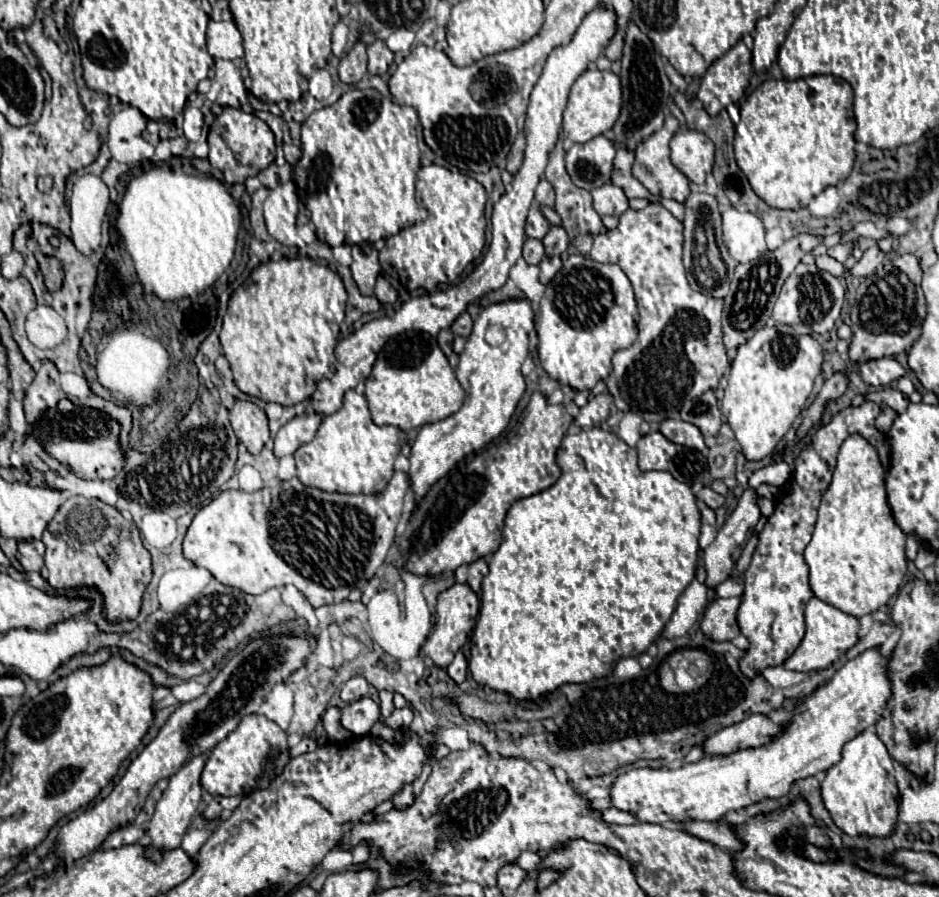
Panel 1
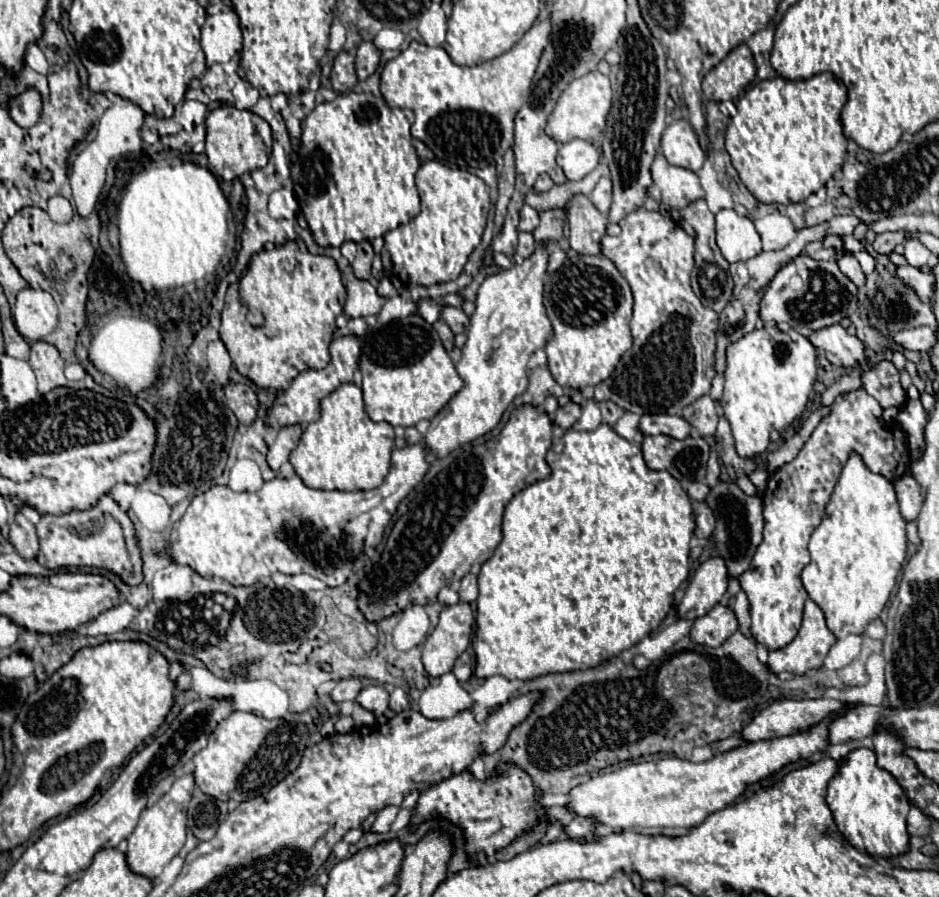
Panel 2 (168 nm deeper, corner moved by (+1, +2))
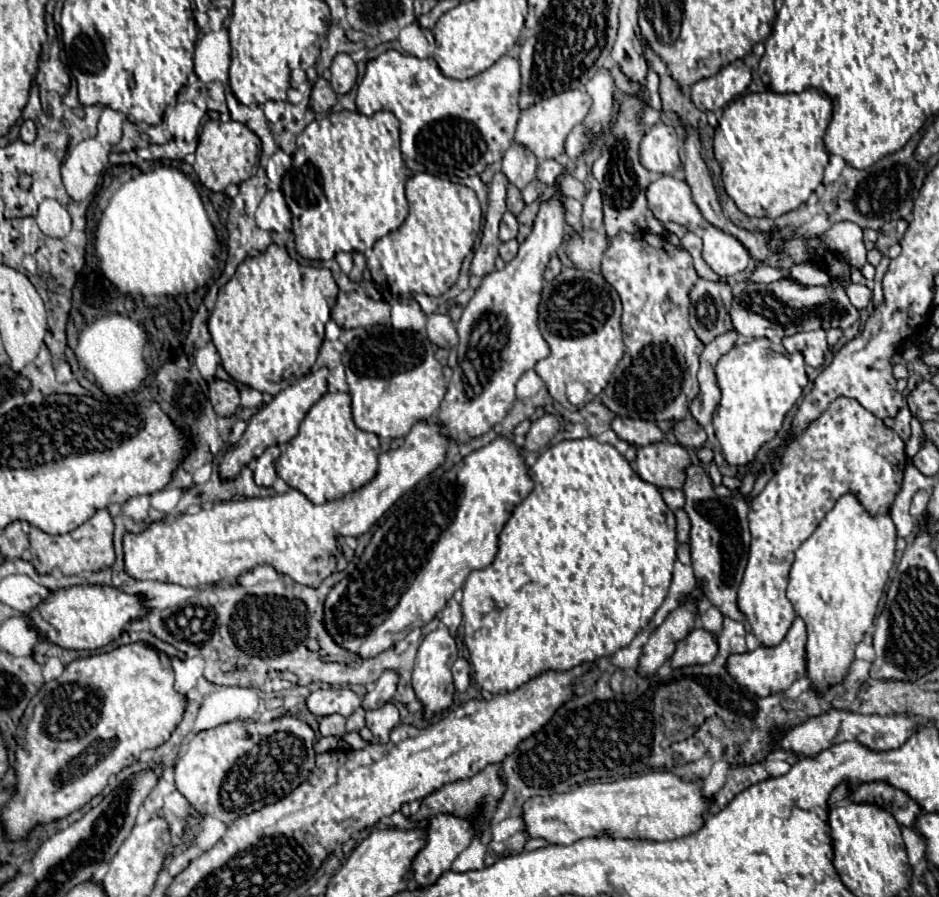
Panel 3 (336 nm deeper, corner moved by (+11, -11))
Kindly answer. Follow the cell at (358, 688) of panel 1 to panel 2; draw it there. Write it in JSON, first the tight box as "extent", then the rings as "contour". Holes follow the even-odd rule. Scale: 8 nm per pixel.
{"extent":[330,678,362,702],"contour":[[[346,678],[346,680],[338,680],[336,682],[336,686],[334,686],[334,690],[330,692],[330,698],[334,700],[334,702],[344,702],[344,700],[356,700],[356,696],[358,696],[358,692],[362,690],[362,682],[360,682],[360,678]]]}

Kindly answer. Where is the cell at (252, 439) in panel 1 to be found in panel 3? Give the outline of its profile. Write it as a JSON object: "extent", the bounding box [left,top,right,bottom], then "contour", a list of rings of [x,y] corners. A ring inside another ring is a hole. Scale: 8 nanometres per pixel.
{"extent":[210,379,240,417],"contour":[[[214,379],[210,383],[210,401],[212,401],[214,411],[220,417],[230,417],[240,407],[240,393],[238,393],[236,385],[232,385],[228,381]]]}

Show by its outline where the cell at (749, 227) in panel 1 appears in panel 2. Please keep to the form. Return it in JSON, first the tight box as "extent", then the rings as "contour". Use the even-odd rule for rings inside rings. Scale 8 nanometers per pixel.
{"extent":[716,210,762,262],"contour":[[[734,210],[716,214],[716,244],[728,262],[748,260],[762,252],[762,240],[752,220]]]}

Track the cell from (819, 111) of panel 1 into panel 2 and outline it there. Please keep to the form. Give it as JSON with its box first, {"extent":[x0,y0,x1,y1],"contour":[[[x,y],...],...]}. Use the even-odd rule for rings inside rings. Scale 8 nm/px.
{"extent":[726,72,848,204],"contour":[[[830,72],[816,74],[810,80],[760,80],[736,102],[738,114],[726,128],[726,150],[732,158],[742,184],[752,192],[758,202],[764,204],[792,204],[804,202],[810,194],[818,192],[832,176],[842,168],[848,140],[842,134],[840,110],[848,98],[846,86]]]}

